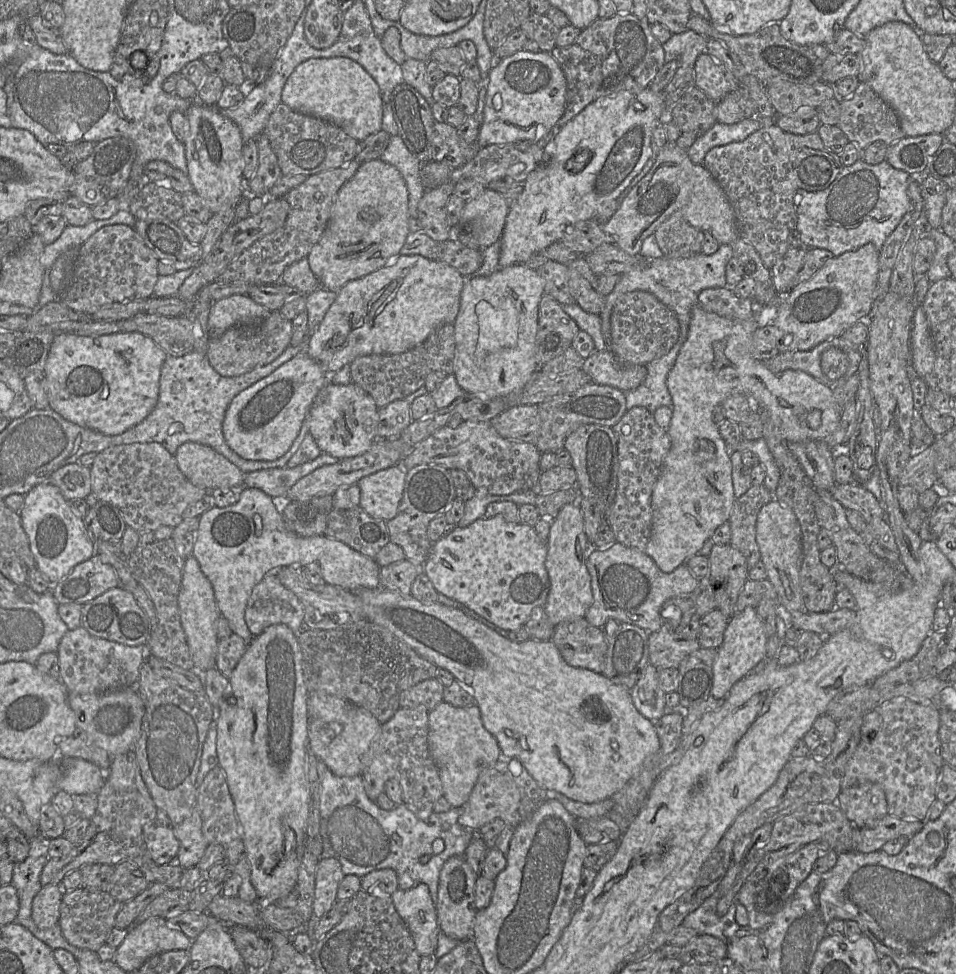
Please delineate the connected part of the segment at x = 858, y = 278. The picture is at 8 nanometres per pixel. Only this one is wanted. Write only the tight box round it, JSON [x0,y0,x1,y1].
[773,243,880,353]

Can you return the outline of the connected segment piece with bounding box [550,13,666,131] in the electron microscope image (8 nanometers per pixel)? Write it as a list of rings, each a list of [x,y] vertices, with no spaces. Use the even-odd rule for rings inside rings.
[[[616,13],[608,19],[598,18],[581,31],[573,44],[556,46],[550,52],[563,70],[567,82],[566,105],[555,131],[600,97],[647,87],[666,63],[662,44],[651,32],[648,22],[632,13]]]

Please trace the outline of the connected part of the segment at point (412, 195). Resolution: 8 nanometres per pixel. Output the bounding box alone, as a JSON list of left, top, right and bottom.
[379,134,425,218]

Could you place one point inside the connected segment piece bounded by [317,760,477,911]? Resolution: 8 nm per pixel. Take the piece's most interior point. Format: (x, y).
(354, 830)

